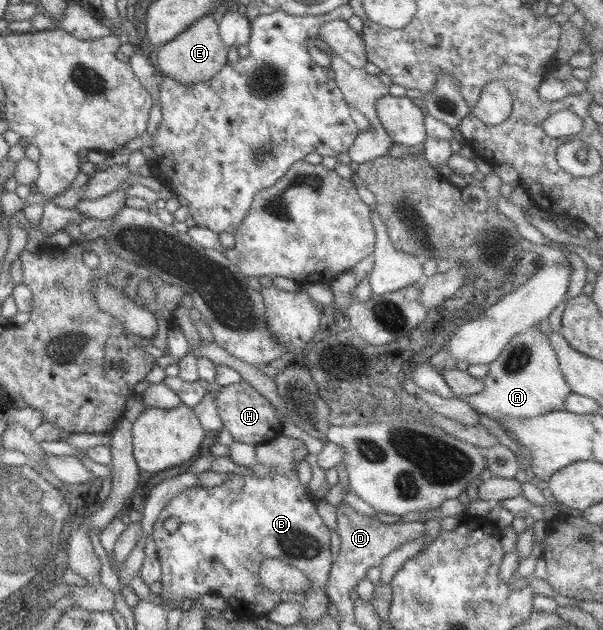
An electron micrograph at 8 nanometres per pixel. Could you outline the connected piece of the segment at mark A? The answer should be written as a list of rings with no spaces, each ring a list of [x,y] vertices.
[[[538,326],[512,336],[501,354],[488,366],[481,382],[482,391],[465,399],[465,404],[476,413],[498,422],[506,418],[519,420],[561,411],[564,398],[570,394],[548,338],[538,330]]]

